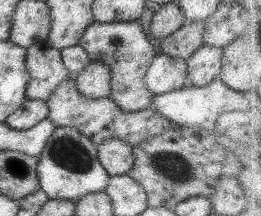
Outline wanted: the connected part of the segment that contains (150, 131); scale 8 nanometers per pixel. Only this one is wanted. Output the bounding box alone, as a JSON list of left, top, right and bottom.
[45,78,176,147]

